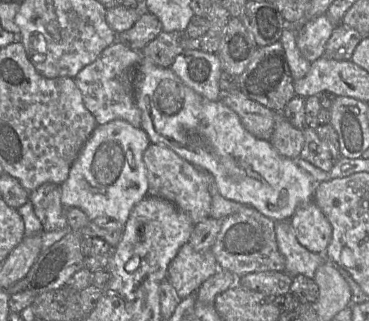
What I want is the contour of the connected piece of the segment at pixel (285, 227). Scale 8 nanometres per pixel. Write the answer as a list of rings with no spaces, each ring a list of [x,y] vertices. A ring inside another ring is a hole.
[[[289,221],[276,222],[275,232],[279,252],[285,259],[285,273],[292,278],[301,274],[313,279],[317,268],[325,262],[325,255],[303,247]]]

